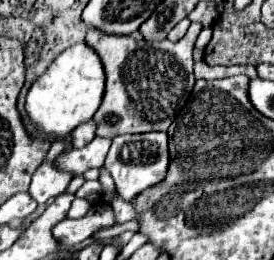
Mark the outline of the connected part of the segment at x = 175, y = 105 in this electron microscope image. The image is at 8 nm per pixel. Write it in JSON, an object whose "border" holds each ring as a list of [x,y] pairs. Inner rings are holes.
{"border":[[[193,22],[179,42],[163,40],[163,48],[141,48],[133,36],[105,36],[93,28],[87,32],[85,42],[97,52],[105,68],[105,94],[93,116],[97,136],[115,138],[117,134],[129,132],[167,132],[195,84],[193,46],[201,28],[201,24]],[[133,54],[135,60],[131,60]]]}

